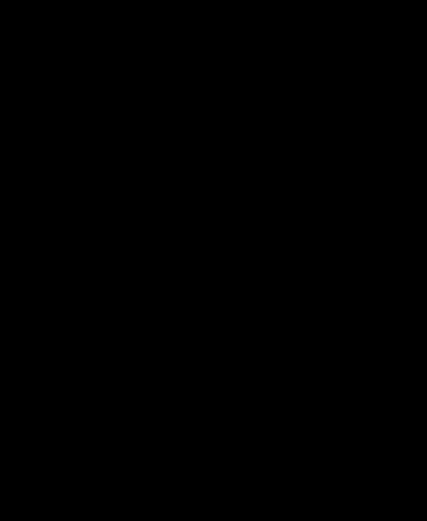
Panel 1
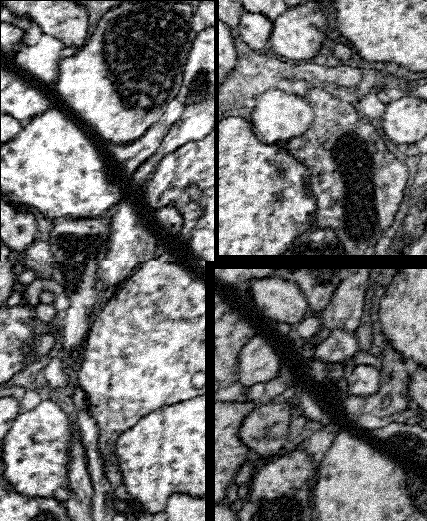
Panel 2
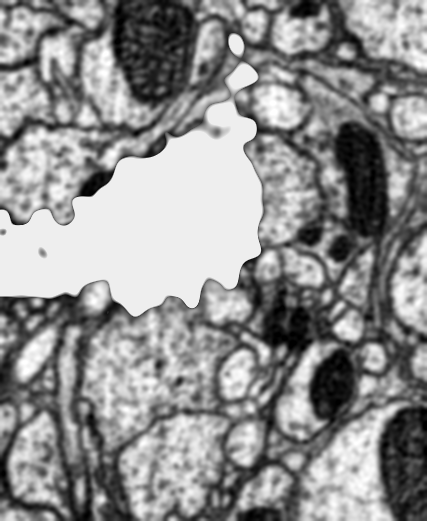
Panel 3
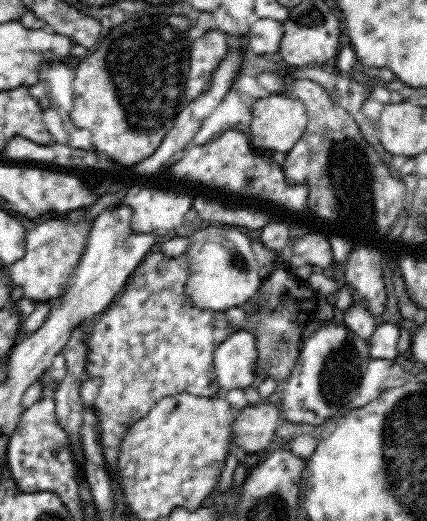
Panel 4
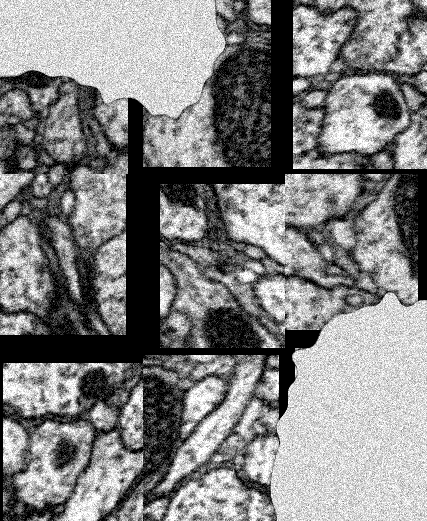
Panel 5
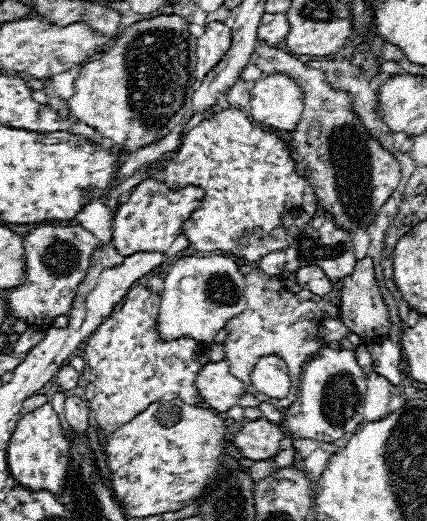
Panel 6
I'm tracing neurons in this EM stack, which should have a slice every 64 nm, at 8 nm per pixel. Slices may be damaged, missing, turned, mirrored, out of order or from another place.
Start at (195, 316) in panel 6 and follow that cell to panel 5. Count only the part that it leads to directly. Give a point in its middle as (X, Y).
(366, 111)

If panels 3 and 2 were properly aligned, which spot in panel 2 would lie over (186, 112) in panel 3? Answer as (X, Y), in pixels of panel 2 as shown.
(175, 130)

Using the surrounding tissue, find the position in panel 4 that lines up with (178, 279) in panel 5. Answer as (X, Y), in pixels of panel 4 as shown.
(305, 108)

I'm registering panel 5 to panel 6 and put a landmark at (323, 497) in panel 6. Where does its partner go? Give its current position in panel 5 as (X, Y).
(149, 130)

